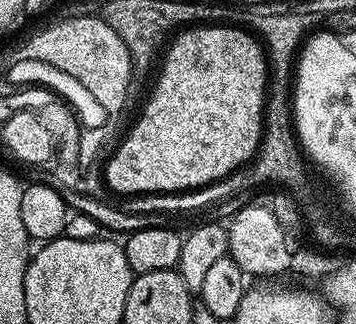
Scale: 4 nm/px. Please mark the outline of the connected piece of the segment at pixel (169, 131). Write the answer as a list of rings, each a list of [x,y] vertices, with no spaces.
[[[223,24],[187,26],[170,39],[161,58],[159,76],[141,116],[105,166],[105,182],[115,193],[178,195],[200,190],[236,173],[256,155],[261,145],[267,83],[271,78],[267,54],[252,33],[219,25]]]

